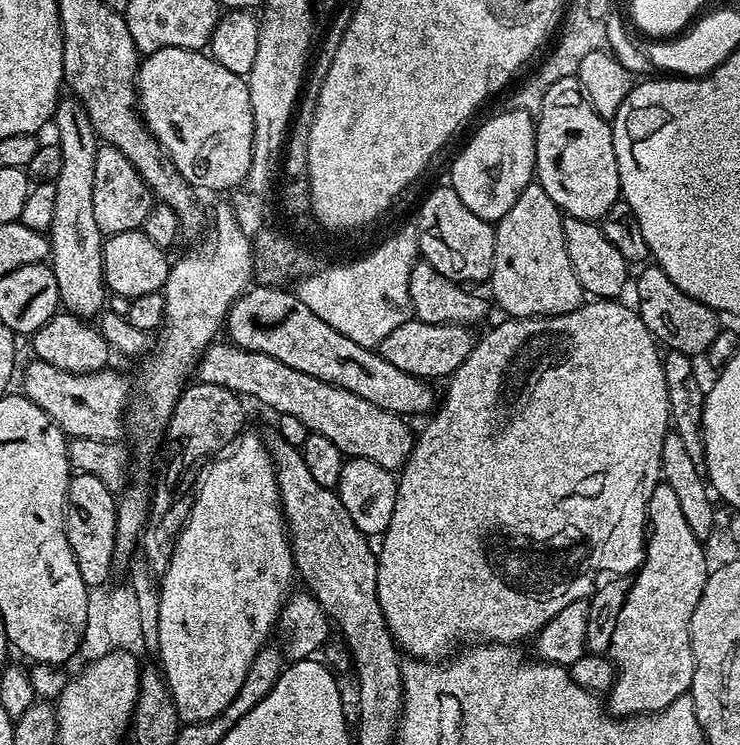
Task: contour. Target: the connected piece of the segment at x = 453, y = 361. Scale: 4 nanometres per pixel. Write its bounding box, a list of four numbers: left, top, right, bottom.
[378,318,474,382]

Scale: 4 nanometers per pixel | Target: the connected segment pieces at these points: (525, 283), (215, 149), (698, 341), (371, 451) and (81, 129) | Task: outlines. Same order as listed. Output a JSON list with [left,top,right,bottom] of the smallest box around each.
[[491,182,585,318],[136,48,254,192],[634,266,721,358],[194,342,416,472],[46,98,105,318]]

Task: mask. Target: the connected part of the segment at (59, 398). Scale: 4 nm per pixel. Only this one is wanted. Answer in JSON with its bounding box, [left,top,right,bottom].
[23,358,130,440]

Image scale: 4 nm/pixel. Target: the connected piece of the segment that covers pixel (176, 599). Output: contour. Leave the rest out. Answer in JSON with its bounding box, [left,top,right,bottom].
[156,435,297,724]

